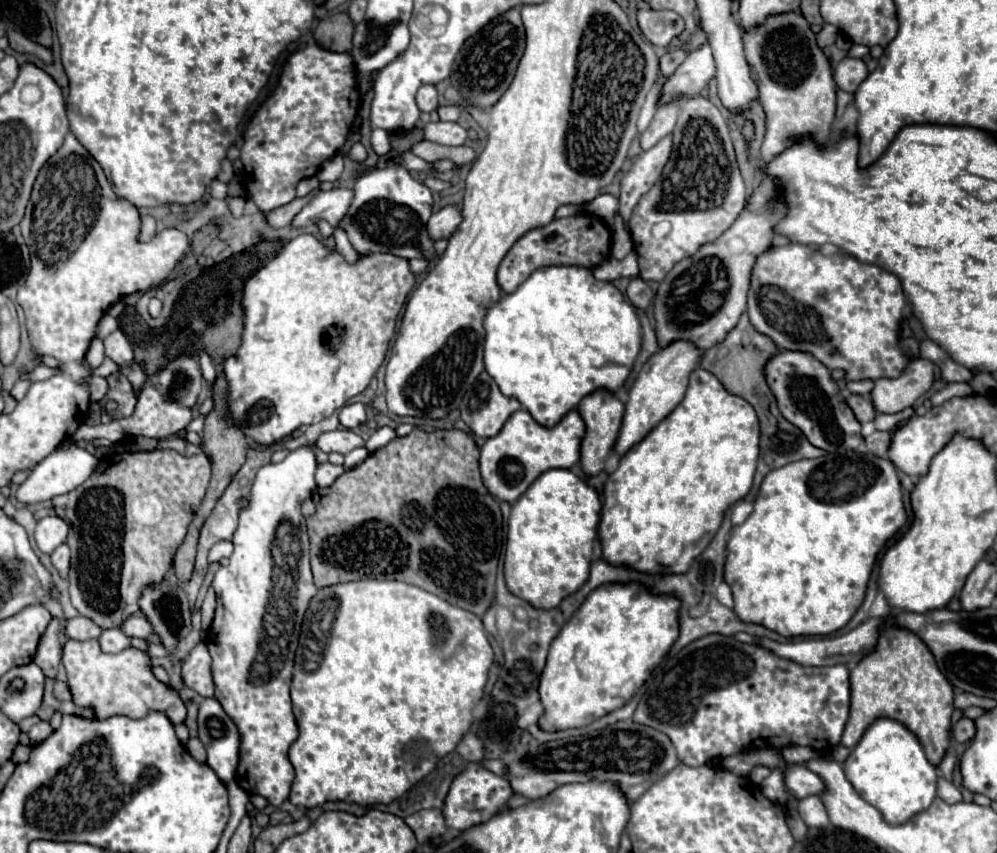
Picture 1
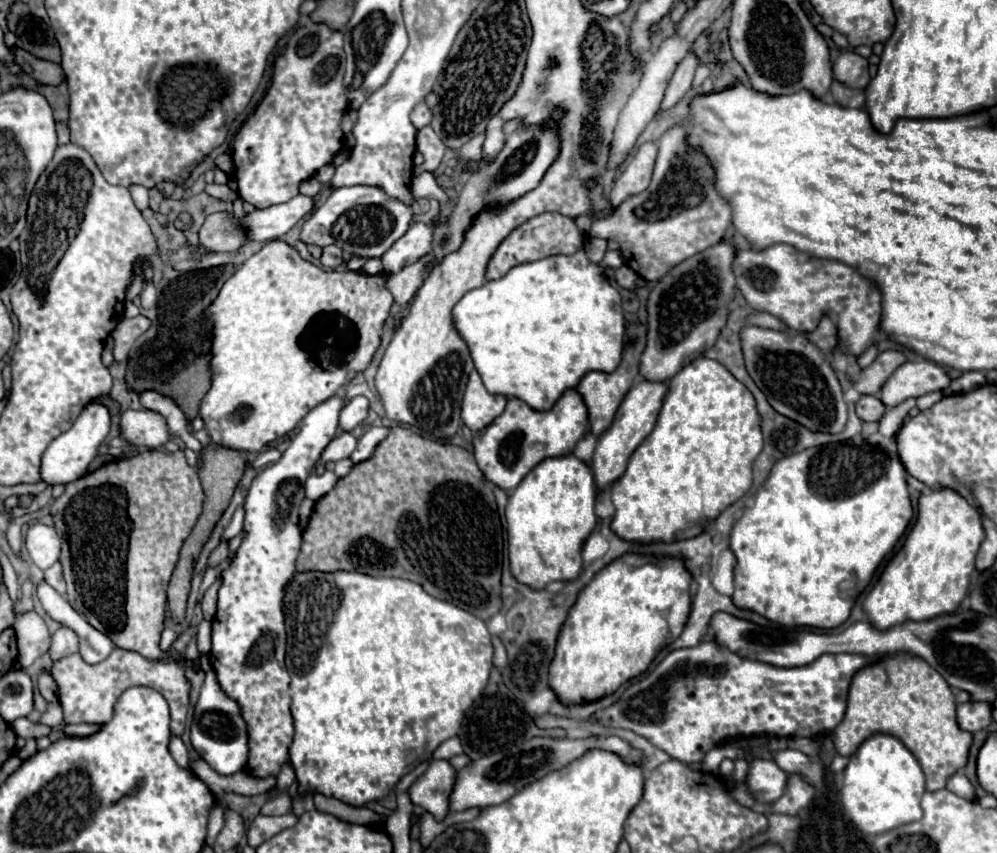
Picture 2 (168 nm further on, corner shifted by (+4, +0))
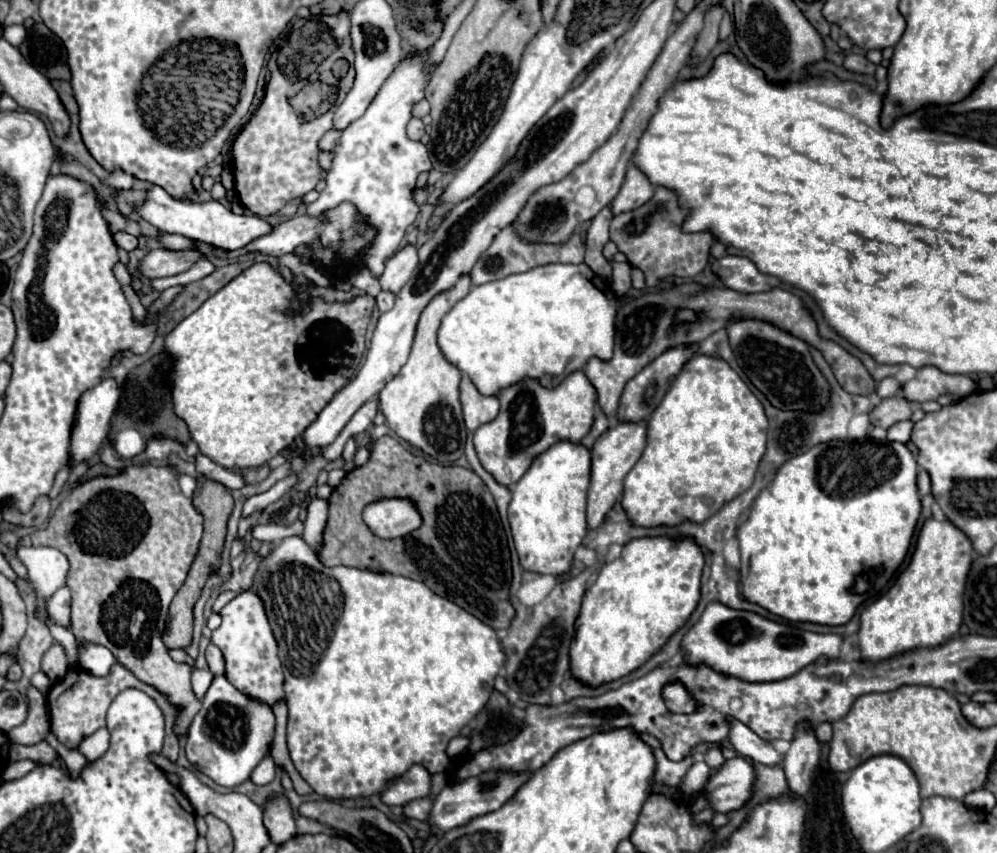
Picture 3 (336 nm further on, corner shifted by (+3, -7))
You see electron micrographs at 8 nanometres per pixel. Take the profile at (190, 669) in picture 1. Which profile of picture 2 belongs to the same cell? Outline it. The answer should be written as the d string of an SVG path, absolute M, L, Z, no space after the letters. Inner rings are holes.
M116 647L102 663L96 663L96 665L86 663L80 653L62 657L54 661L50 675L54 677L60 689L60 705L62 705L66 723L108 723L114 717L114 705L118 703L120 695L130 687L142 685L142 687L156 689L168 701L170 717L172 717L170 731L172 735L182 735L188 705L190 705L188 701L190 685L186 679L186 669L190 667L194 667L190 659L160 663L160 661L150 661L140 653Z

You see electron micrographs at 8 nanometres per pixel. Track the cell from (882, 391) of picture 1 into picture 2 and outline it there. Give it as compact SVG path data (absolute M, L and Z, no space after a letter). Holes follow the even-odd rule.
M906 361L880 389L880 401L886 407L900 405L908 397L922 397L948 387L948 375L930 361Z

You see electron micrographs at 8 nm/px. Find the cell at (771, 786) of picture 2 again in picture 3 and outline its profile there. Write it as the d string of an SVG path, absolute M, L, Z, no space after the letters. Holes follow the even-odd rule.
M735 756L731 760L725 760L719 770L711 772L703 792L715 812L727 814L747 802L753 780L753 764L741 756Z

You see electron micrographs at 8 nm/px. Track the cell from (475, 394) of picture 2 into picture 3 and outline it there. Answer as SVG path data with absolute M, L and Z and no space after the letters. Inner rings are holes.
M463 376L459 384L459 400L469 430L477 430L481 424L493 420L499 412L499 400L495 396L483 396L467 376Z

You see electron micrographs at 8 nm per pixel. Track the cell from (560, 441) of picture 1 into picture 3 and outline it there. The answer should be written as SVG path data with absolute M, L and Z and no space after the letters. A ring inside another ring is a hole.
M577 370L555 388L545 388L535 378L525 378L497 394L501 410L493 422L475 430L473 444L483 468L503 486L513 486L529 468L535 456L559 440L581 442L593 424L597 392L589 378Z

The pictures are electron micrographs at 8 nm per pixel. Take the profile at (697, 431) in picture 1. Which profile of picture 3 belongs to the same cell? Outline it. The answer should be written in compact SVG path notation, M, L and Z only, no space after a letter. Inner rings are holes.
M695 354L685 362L671 382L665 398L647 420L647 444L637 464L625 476L621 504L631 522L637 526L675 526L681 520L705 522L723 504L743 494L753 484L759 460L765 454L765 440L767 416L763 404L741 376L723 358Z

